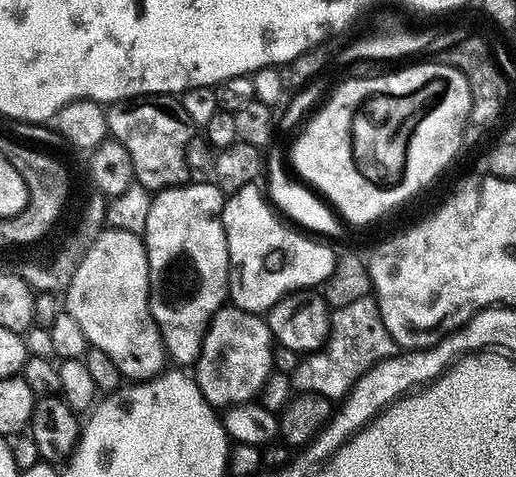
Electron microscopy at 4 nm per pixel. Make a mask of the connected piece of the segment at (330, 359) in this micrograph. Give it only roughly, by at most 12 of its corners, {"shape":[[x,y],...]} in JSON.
{"shape":[[373,297],[337,307],[321,350],[299,361],[299,391],[331,400],[342,378],[399,353]]}

